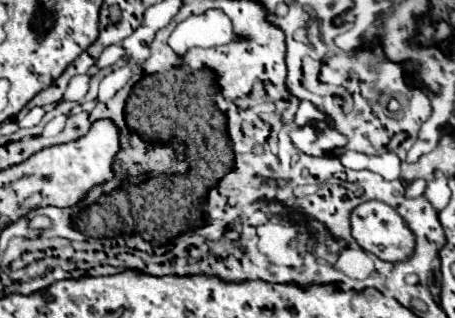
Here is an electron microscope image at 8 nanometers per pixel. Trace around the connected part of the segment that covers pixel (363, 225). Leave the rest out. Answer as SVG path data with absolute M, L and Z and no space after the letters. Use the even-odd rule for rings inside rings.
M367 201L353 209L351 215L351 231L357 243L367 252L373 253L380 259L388 262L405 261L409 255L413 255L415 247L415 235L405 227L405 219L393 211L393 207L381 203L381 201Z

